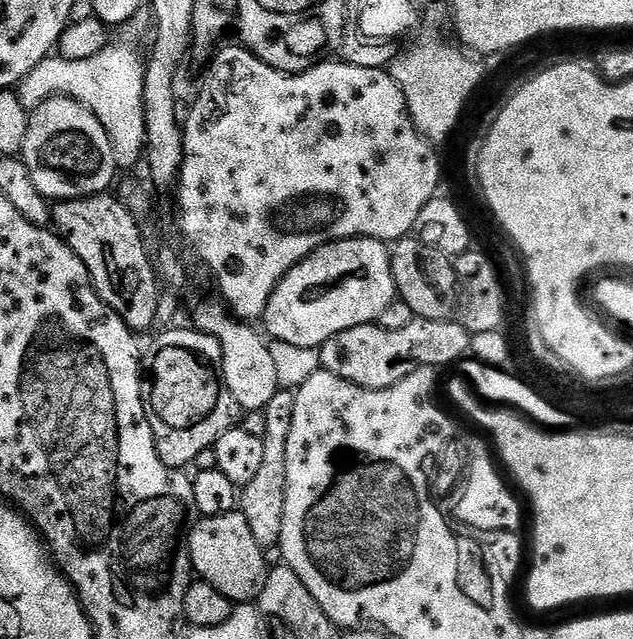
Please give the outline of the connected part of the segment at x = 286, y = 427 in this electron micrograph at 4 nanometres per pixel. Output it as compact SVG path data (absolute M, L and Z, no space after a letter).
M279 390L270 405L264 408L262 465L258 468L254 481L244 486L238 495L238 509L254 532L254 541L258 541L258 545L265 549L275 548L282 533L282 517L286 513L286 437L290 437L295 400L296 396L291 390Z

